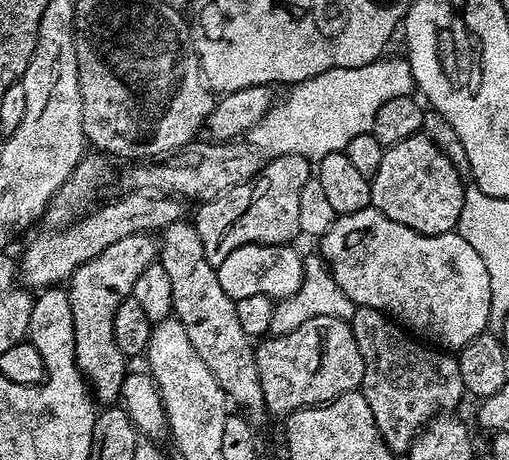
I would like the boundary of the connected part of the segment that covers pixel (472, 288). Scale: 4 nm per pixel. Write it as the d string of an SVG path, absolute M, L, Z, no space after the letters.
M369 208L339 215L336 223L320 235L318 245L318 253L328 266L333 280L338 288L342 288L342 292L346 292L351 302L381 310L433 347L459 352L463 346L470 344L470 340L489 329L492 299L490 276L486 272L486 264L482 264L482 256L478 256L478 252L474 252L474 248L470 248L470 244L466 244L458 232L419 234L406 228L406 224L390 220L380 210Z

